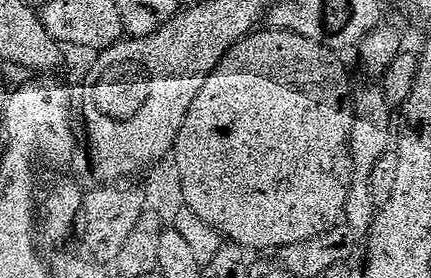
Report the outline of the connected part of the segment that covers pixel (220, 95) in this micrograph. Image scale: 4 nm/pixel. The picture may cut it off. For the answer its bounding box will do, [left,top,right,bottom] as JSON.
[172,30,356,250]

